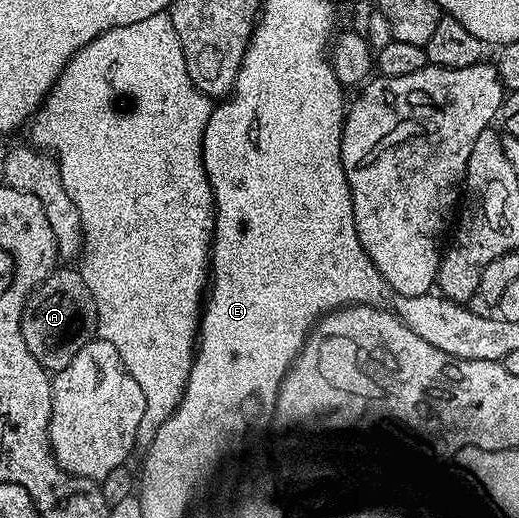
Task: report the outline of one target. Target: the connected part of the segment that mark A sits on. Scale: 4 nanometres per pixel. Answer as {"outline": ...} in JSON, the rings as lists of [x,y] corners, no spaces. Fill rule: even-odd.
{"outline":[[[53,282],[45,294],[33,290],[29,293],[27,313],[21,319],[23,336],[27,340],[27,348],[31,348],[31,356],[39,360],[43,369],[56,372],[71,364],[75,352],[83,348],[83,344],[93,341],[97,334],[97,308],[77,308],[79,304],[92,300],[91,288],[87,284],[71,284],[63,286]]]}

